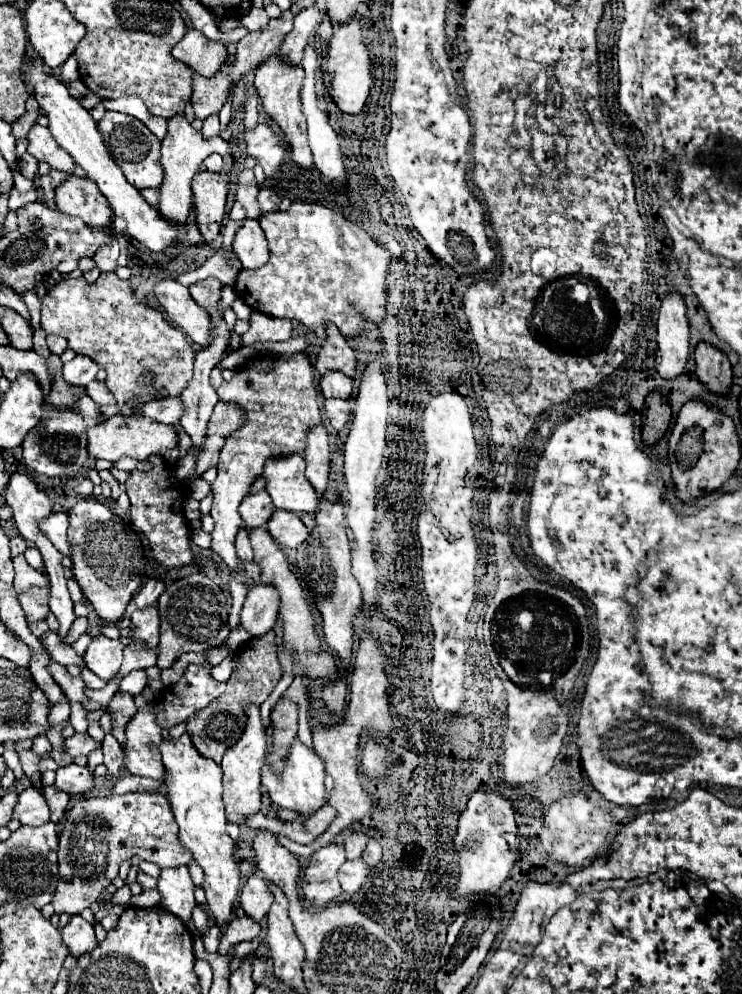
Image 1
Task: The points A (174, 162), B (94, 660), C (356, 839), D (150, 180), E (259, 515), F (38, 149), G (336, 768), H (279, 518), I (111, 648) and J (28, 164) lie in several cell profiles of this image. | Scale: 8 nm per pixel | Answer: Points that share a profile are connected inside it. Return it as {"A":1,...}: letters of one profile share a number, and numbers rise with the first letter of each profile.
{"A":1,"B":2,"C":3,"D":4,"E":5,"F":6,"G":7,"H":8,"I":2,"J":9}

